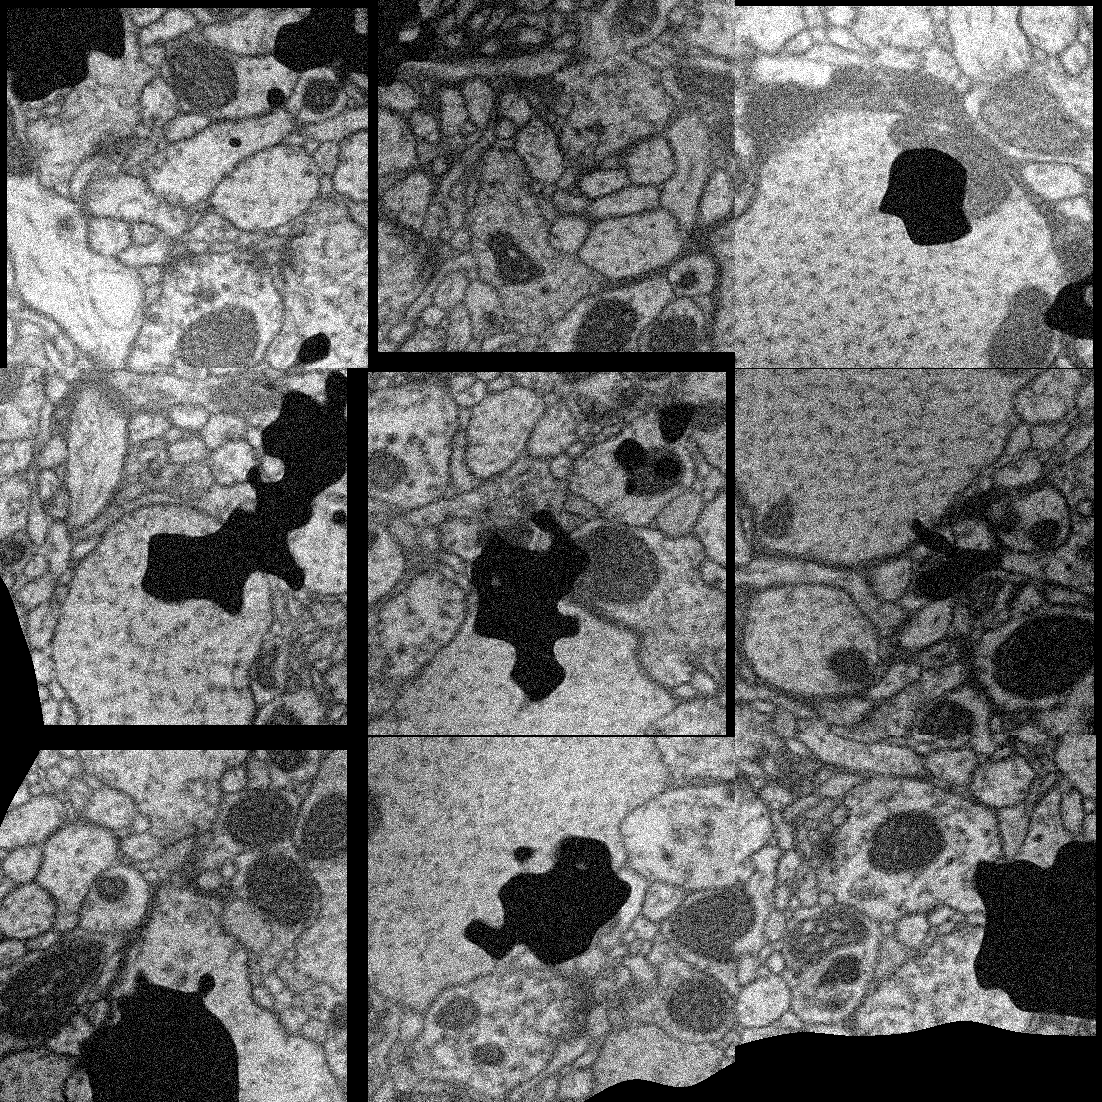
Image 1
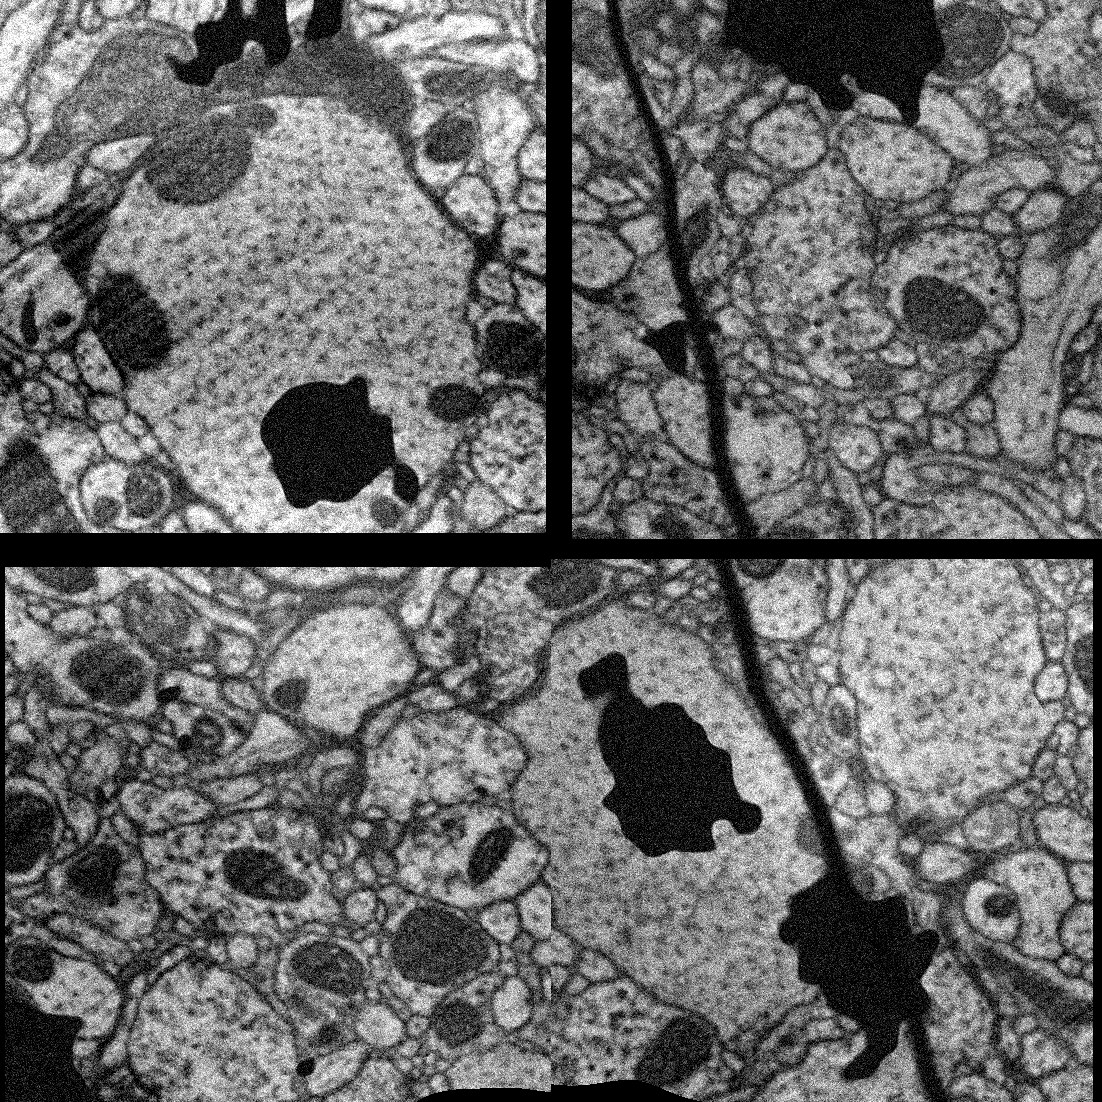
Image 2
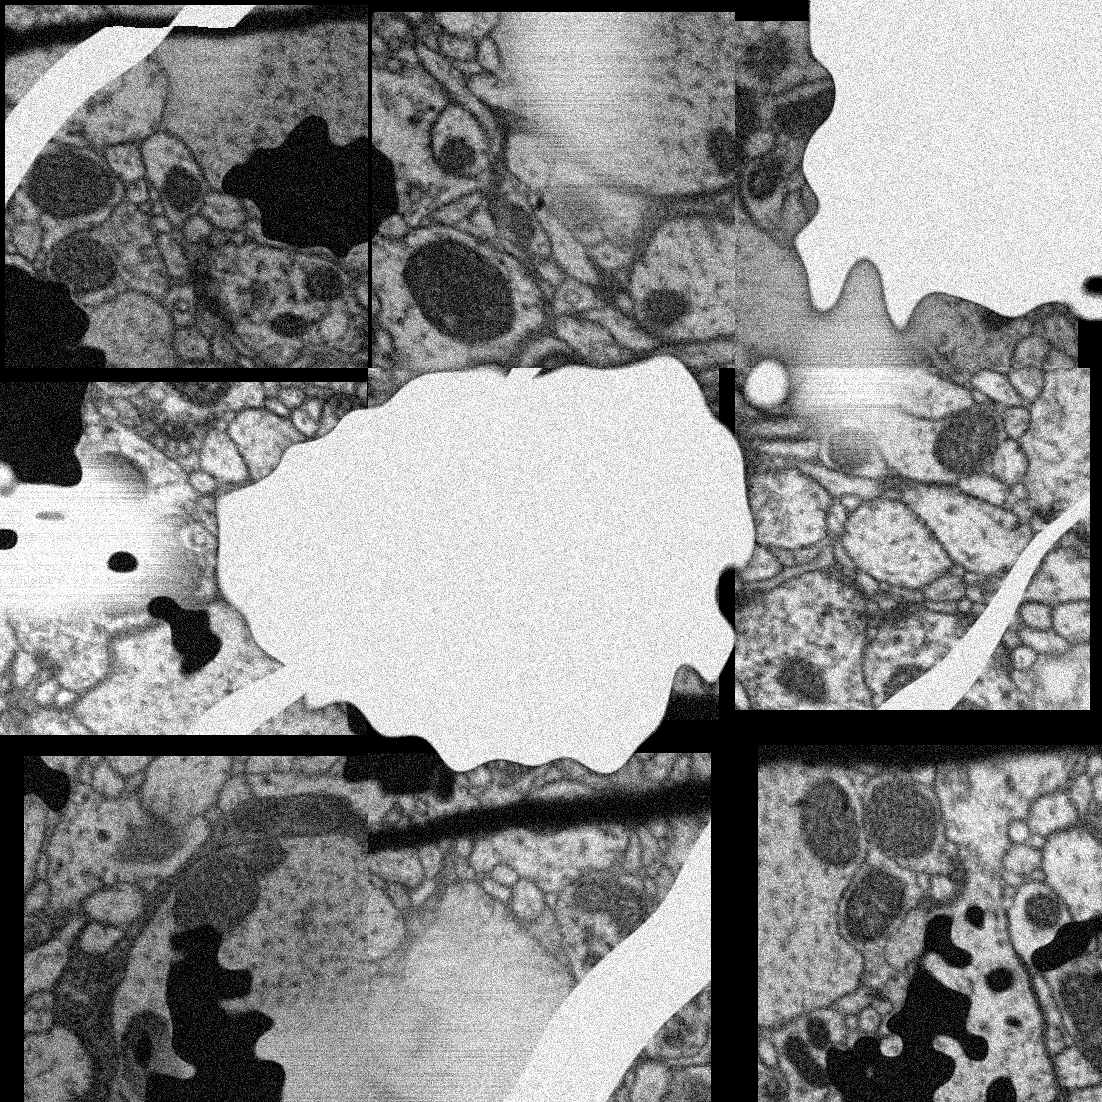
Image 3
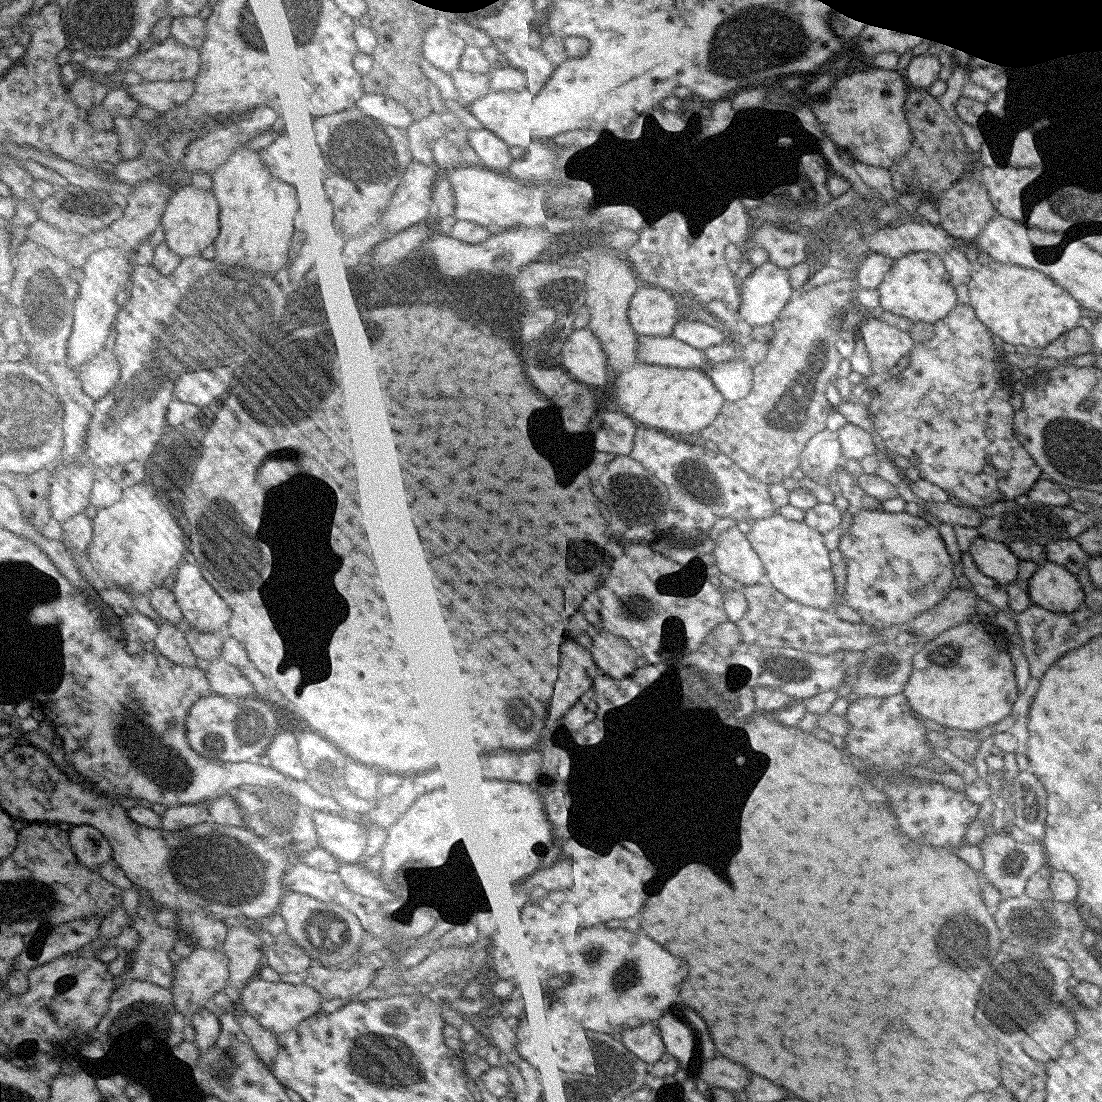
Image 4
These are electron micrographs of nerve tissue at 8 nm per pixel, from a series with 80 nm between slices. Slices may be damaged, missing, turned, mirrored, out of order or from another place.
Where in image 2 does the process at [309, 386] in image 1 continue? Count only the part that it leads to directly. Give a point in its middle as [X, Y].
[810, 396]

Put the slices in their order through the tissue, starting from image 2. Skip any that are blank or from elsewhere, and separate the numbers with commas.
2, 4, 1, 3

